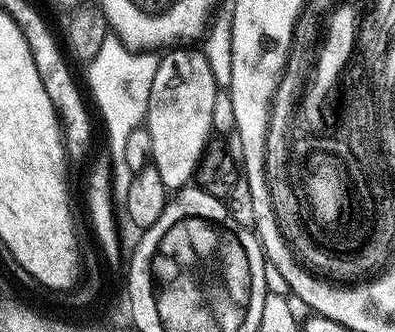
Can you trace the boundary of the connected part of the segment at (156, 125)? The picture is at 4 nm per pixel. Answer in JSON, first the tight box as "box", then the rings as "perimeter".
{"box":[147,49,219,189],"perimeter":[[[193,49],[166,50],[160,56],[151,84],[147,116],[153,150],[151,163],[157,167],[163,185],[168,189],[180,189],[196,176],[201,156],[209,143],[209,135],[214,134],[212,109],[219,88],[203,51],[189,50]]]}

